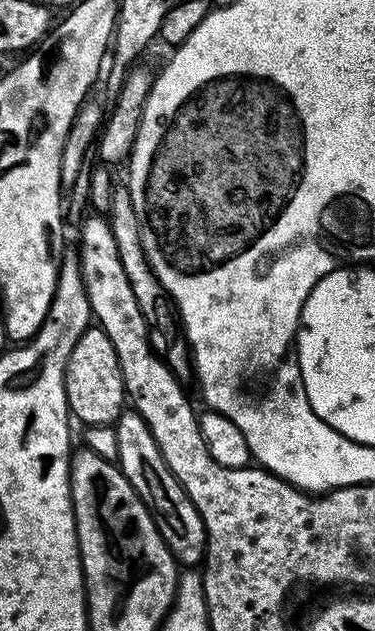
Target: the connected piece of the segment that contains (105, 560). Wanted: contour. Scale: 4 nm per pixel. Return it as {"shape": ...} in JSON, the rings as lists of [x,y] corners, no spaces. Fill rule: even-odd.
{"shape":[[[76,449],[71,456],[71,505],[75,508],[75,531],[79,537],[83,574],[109,576],[109,584],[123,584],[117,588],[117,592],[121,592],[125,598],[133,592],[135,584],[177,584],[175,558],[157,532],[151,513],[116,463],[101,460],[101,456],[92,450]]]}

